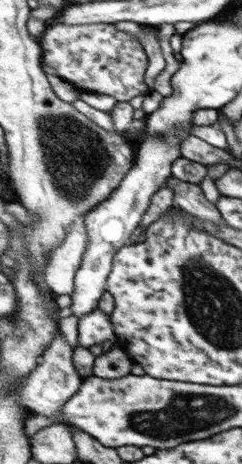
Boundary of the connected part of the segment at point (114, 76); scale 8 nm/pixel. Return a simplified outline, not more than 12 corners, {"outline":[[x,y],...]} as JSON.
{"outline":[[113,24],[48,25],[43,64],[82,91],[150,93],[149,60]]}

